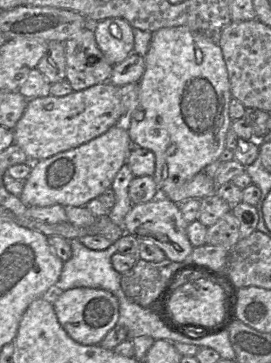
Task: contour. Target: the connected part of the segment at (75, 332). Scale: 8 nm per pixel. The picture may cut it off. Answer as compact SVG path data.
M70 288L54 296L52 302L57 318L64 330L74 341L83 345L100 344L119 319L118 299L110 291L104 289Z

